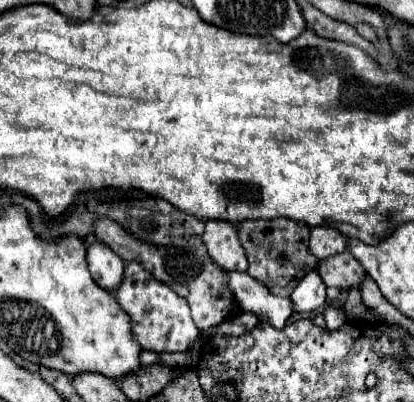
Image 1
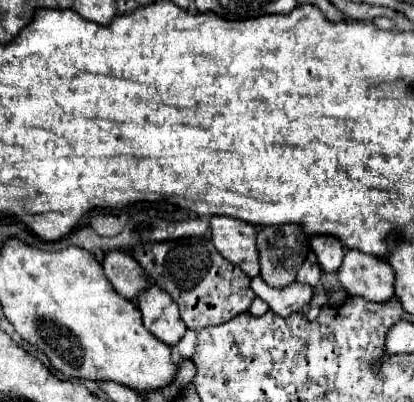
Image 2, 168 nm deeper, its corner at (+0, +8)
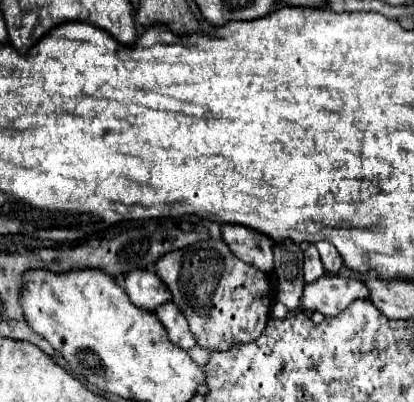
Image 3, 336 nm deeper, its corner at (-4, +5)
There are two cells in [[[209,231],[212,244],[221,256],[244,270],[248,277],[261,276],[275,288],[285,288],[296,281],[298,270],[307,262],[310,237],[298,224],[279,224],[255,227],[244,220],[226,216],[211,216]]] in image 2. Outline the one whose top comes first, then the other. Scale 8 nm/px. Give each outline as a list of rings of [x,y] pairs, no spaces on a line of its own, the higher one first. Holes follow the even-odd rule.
[[[215,215],[209,219],[209,231],[212,244],[224,259],[244,270],[250,278],[259,275],[259,255],[256,248],[257,227],[244,220]]]
[[[298,224],[258,226],[256,248],[259,255],[259,276],[275,288],[285,288],[288,284],[295,282],[298,270],[304,262],[307,262],[306,258],[311,250],[309,242],[310,237]]]

